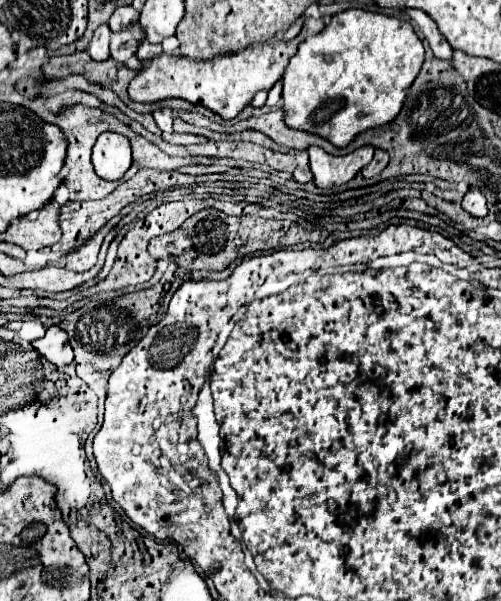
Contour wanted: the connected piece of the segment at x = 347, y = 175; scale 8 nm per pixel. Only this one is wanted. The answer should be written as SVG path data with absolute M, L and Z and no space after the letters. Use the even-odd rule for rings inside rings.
M311 146L309 150L313 182L317 188L333 188L353 180L371 160L375 148L363 146L347 156L331 156L325 150Z

